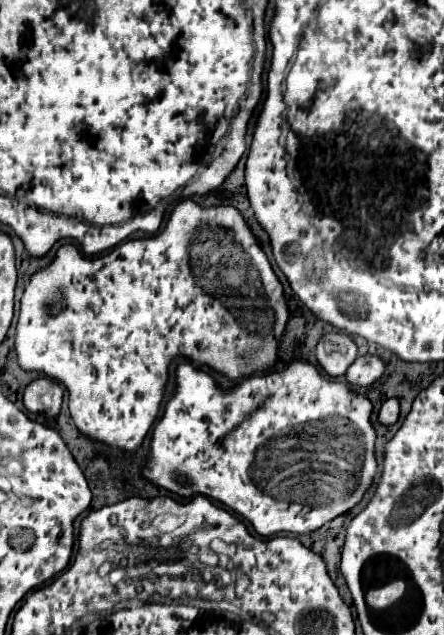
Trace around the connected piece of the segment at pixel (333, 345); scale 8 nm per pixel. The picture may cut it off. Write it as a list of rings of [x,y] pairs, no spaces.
[[[325,333],[317,343],[317,359],[329,377],[341,377],[357,359],[357,345],[347,333]]]

